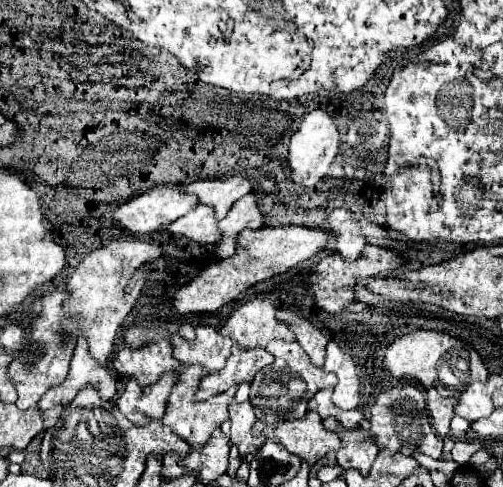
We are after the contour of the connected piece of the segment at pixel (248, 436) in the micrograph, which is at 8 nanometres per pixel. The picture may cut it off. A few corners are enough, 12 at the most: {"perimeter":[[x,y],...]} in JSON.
{"perimeter":[[251,401],[231,403],[231,443],[241,457],[265,443],[255,437]]}

